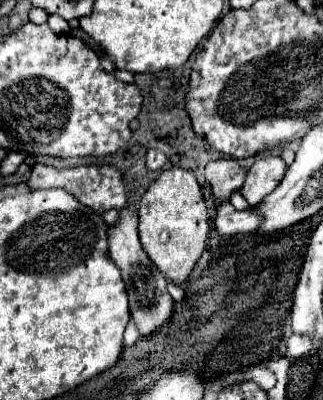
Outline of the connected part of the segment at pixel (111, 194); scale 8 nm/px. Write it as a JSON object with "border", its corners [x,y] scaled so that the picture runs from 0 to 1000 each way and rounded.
{"border":[[[108,410],[96,425],[96,440],[84,450],[84,465],[96,475],[133,475],[133,470],[201,470],[214,485],[226,485],[251,510],[288,520],[300,535],[319,535],[344,520],[375,525],[393,510],[393,480],[381,435],[350,415],[245,415],[245,420],[201,420],[176,425],[164,415]]]}

